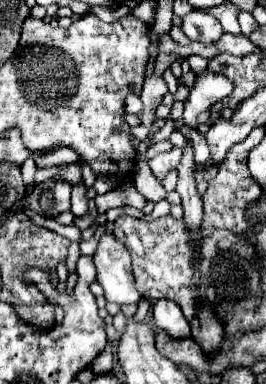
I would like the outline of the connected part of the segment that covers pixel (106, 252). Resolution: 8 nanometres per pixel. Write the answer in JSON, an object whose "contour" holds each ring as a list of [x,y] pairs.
{"contour":[[[103,232],[99,238],[93,262],[97,266],[97,282],[105,290],[107,302],[137,304],[141,300],[139,292],[135,290],[131,256],[111,232]]]}

